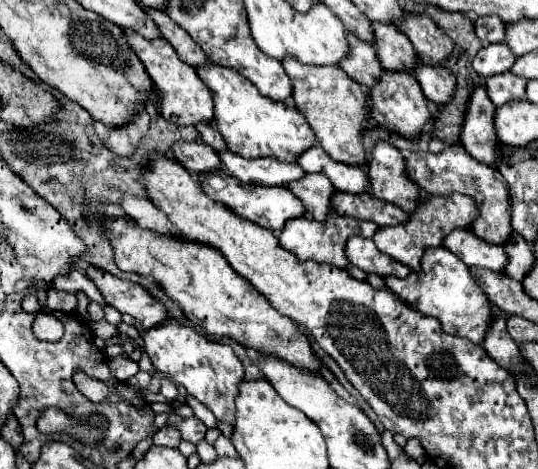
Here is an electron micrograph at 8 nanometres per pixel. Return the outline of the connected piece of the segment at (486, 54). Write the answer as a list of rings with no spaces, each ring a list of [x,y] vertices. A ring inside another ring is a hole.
[[[494,43],[478,51],[476,59],[472,61],[472,67],[478,75],[490,77],[496,73],[506,73],[514,61],[516,55],[506,47],[506,43]]]

